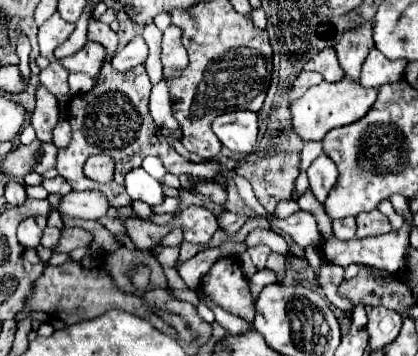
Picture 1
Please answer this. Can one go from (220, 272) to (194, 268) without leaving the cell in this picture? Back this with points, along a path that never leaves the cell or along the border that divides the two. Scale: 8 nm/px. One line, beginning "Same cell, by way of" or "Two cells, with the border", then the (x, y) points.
Two cells, with the border (200, 287), (202, 278), (206, 274), (208, 274), (210, 269), (214, 266), (214, 264), (225, 254)

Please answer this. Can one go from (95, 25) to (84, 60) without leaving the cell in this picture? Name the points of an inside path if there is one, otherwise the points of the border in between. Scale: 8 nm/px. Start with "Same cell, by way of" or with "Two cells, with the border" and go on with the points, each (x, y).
Two cells, with the border (88, 40), (99, 42), (100, 44), (102, 44), (103, 47), (106, 47), (106, 60)

